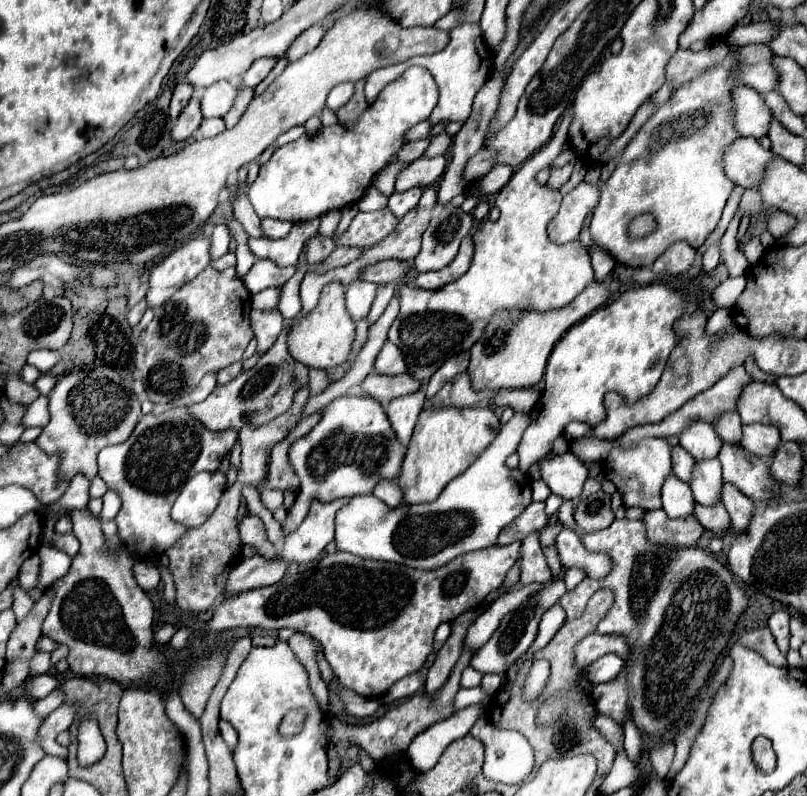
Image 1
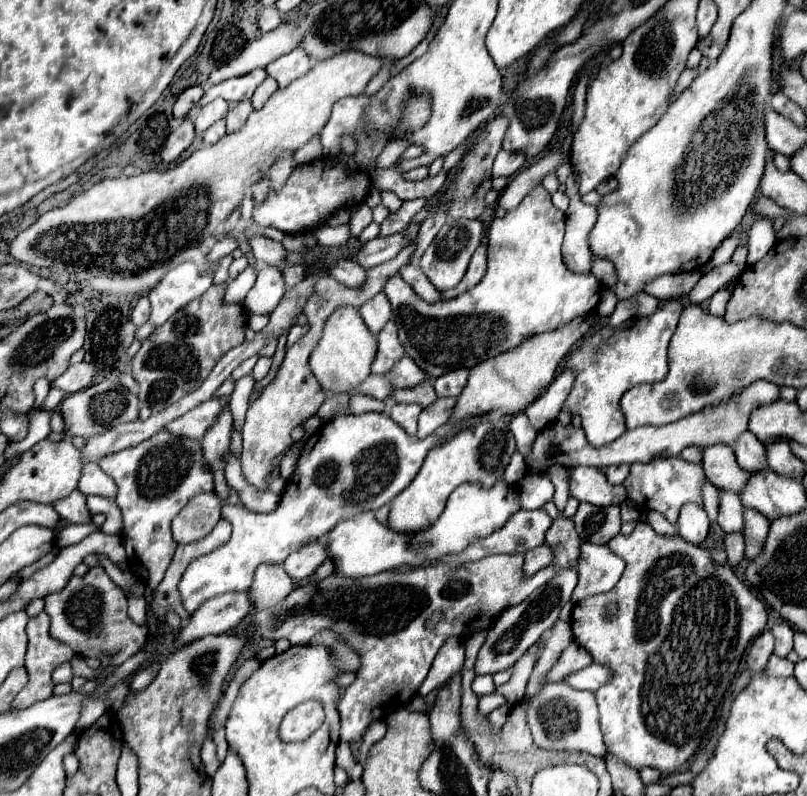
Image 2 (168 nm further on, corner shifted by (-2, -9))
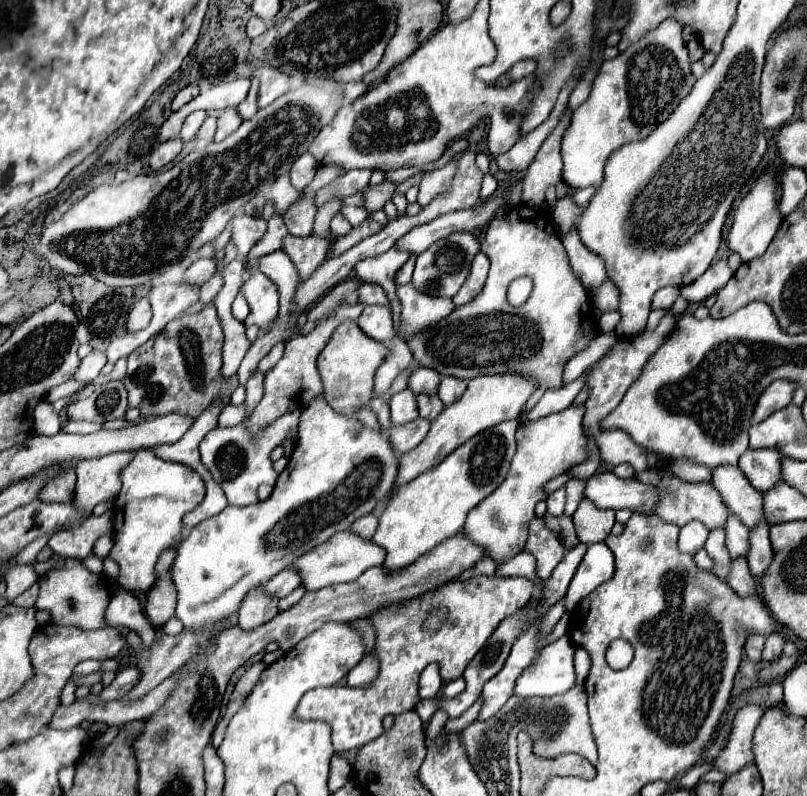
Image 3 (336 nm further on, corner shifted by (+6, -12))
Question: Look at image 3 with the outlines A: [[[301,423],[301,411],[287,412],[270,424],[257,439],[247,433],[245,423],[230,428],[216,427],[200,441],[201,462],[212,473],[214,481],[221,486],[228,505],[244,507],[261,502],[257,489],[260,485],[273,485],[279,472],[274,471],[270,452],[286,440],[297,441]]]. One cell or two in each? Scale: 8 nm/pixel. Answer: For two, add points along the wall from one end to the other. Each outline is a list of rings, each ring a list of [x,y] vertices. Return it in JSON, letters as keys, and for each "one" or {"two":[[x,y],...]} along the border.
{"A":"one"}

